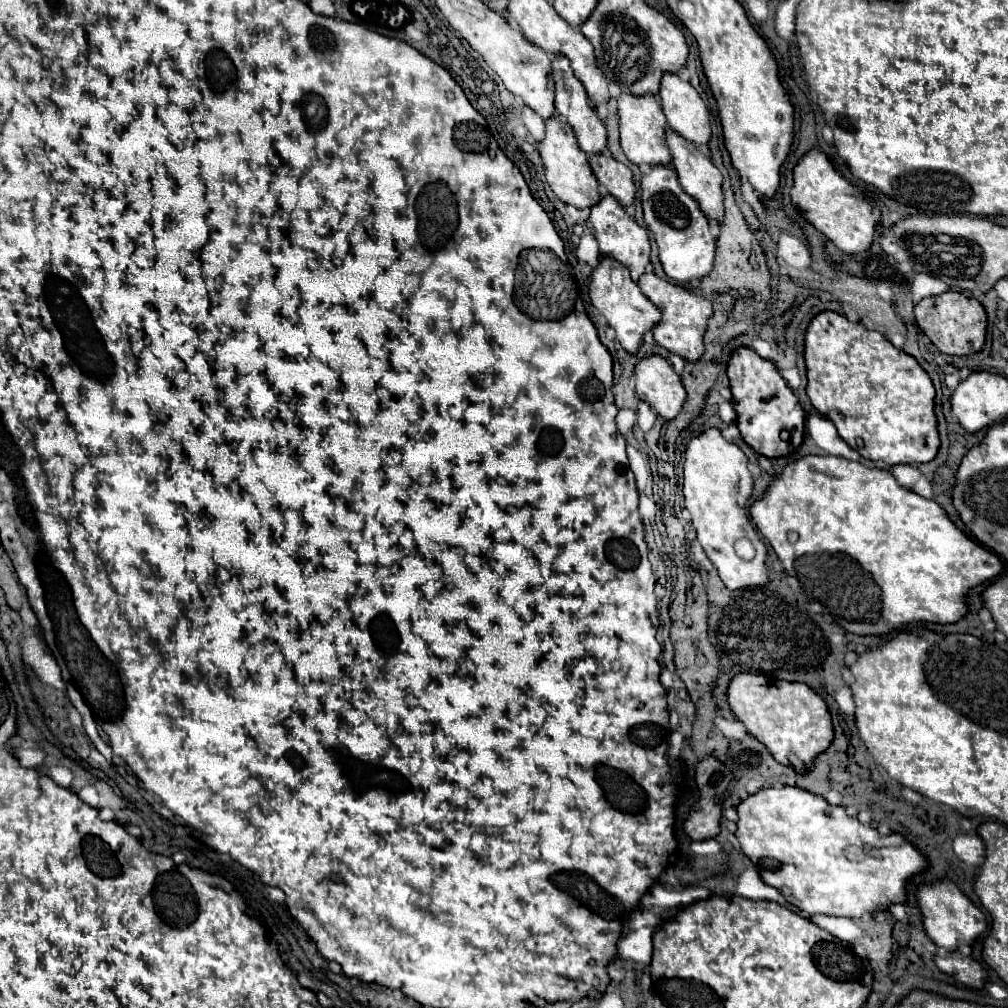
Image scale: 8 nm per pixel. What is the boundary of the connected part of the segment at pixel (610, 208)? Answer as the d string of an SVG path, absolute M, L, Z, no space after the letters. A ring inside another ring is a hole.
M605 195L601 197L601 201L591 207L591 217L589 217L591 225L593 225L593 233L595 239L599 241L599 249L605 255L611 255L613 259L617 259L621 265L625 265L631 271L631 277L637 281L643 273L645 267L649 265L649 235L647 231L623 209L623 205L617 203L617 199L613 195Z

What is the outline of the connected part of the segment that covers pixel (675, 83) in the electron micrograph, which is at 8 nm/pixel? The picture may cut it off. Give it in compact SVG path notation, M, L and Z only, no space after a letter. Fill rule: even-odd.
M663 75L661 79L661 107L669 121L669 127L689 139L695 145L707 145L711 137L709 113L693 89L691 83L685 83L679 75Z

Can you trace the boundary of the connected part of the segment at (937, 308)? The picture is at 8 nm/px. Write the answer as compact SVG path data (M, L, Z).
M947 291L941 295L925 297L915 305L913 313L919 329L945 355L969 355L973 351L979 351L985 343L985 327L987 327L985 309L977 299L965 297L963 293Z

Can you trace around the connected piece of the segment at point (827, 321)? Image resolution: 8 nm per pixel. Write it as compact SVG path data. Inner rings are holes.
M823 311L815 315L805 333L805 363L807 363L807 395L813 407L827 415L841 439L861 457L871 461L883 461L887 465L899 463L927 463L939 451L937 419L933 413L935 389L917 363L915 357L897 349L879 331L867 329L861 321L851 323L845 315L835 311Z

